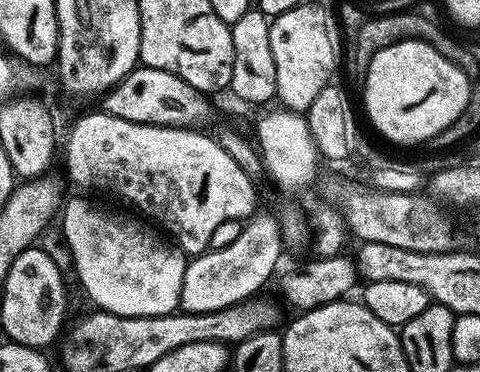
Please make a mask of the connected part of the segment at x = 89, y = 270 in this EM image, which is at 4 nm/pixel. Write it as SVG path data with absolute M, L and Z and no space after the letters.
M87 200L66 201L61 220L62 216L70 263L75 263L79 284L96 309L118 316L164 316L179 308L181 282L189 263L182 248L170 239L162 240L142 219L114 216L103 208L91 208Z

